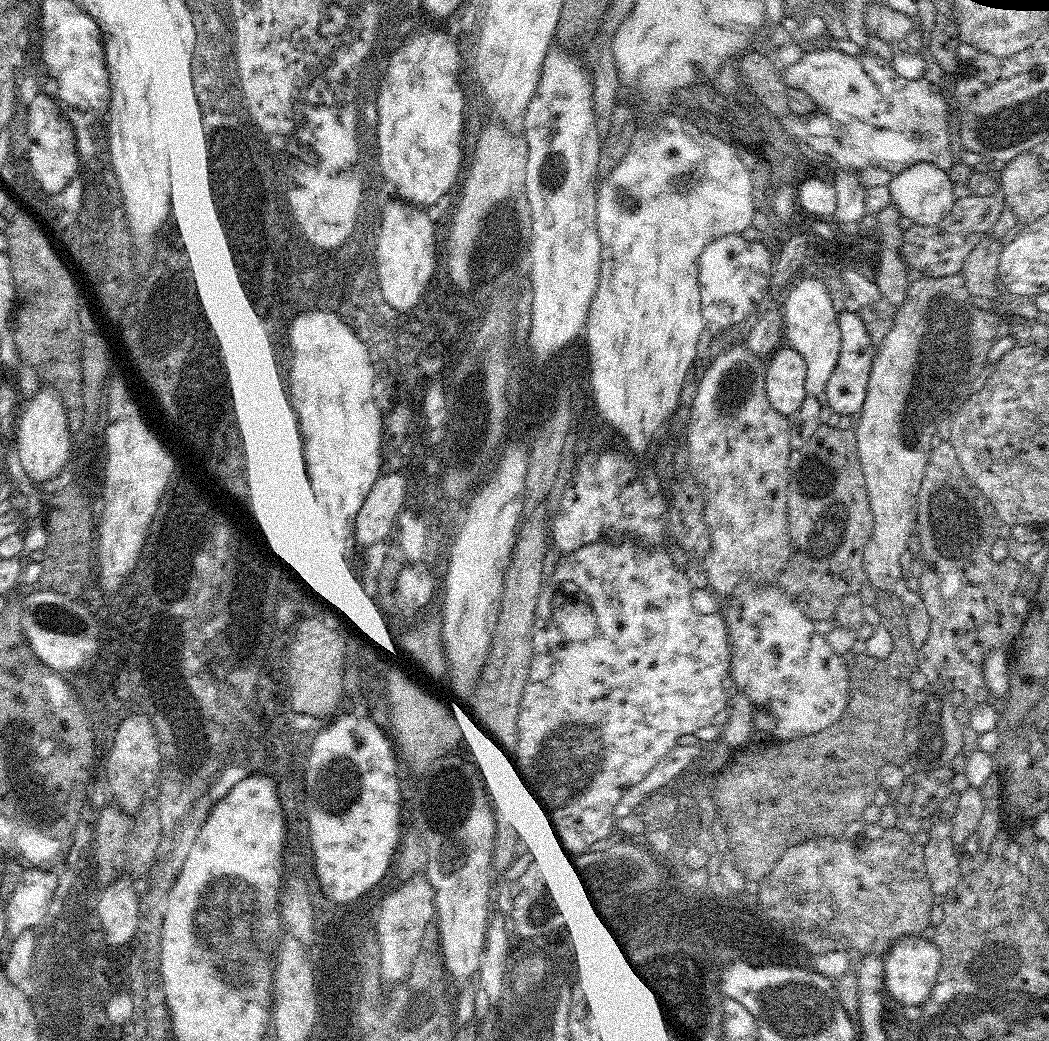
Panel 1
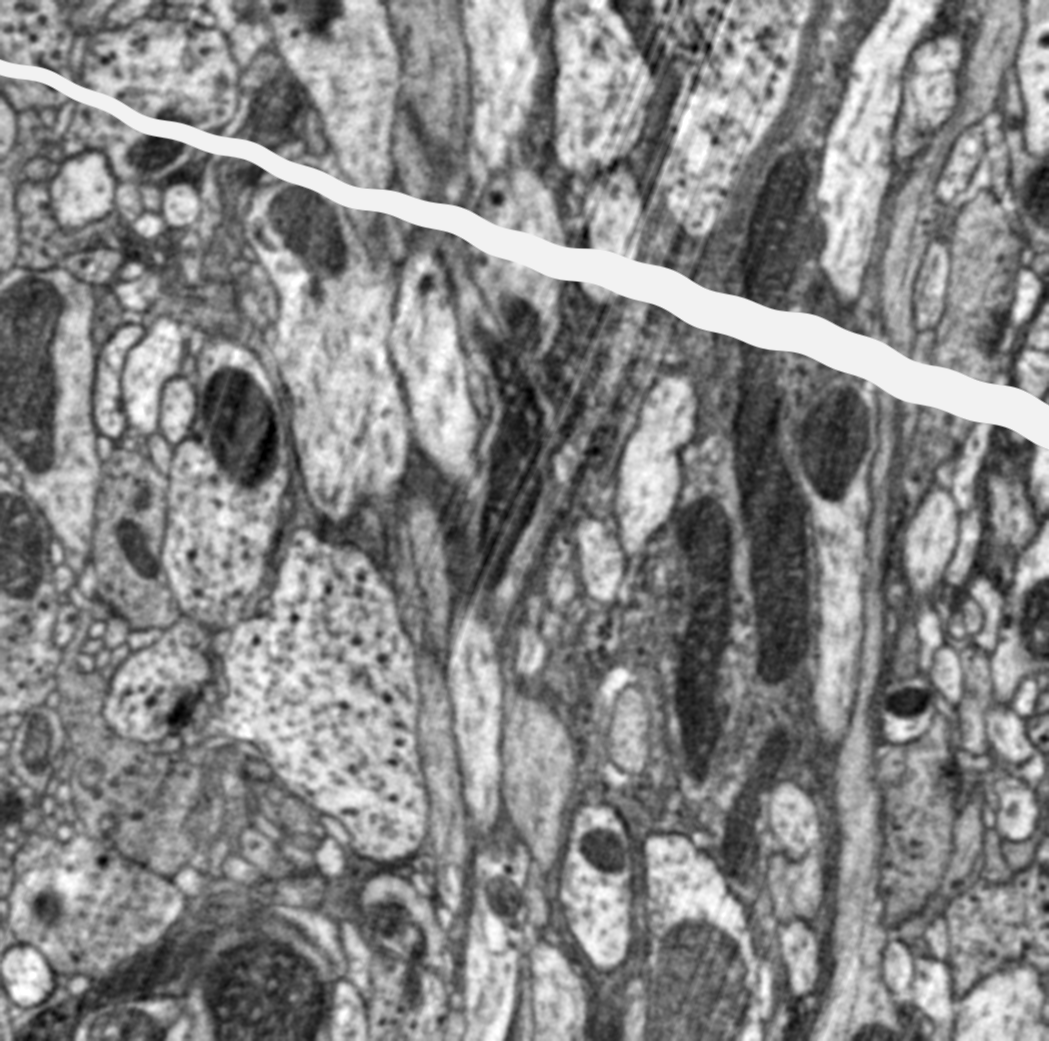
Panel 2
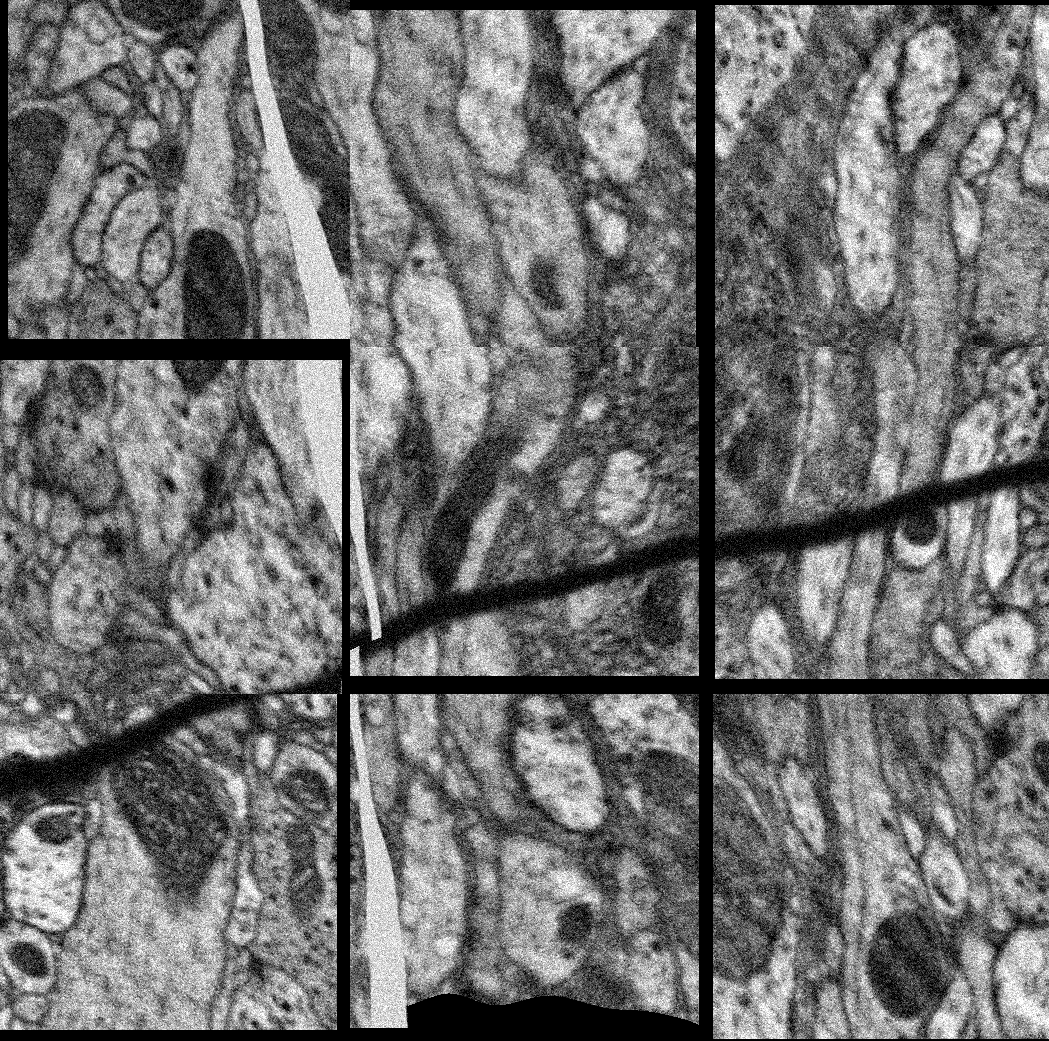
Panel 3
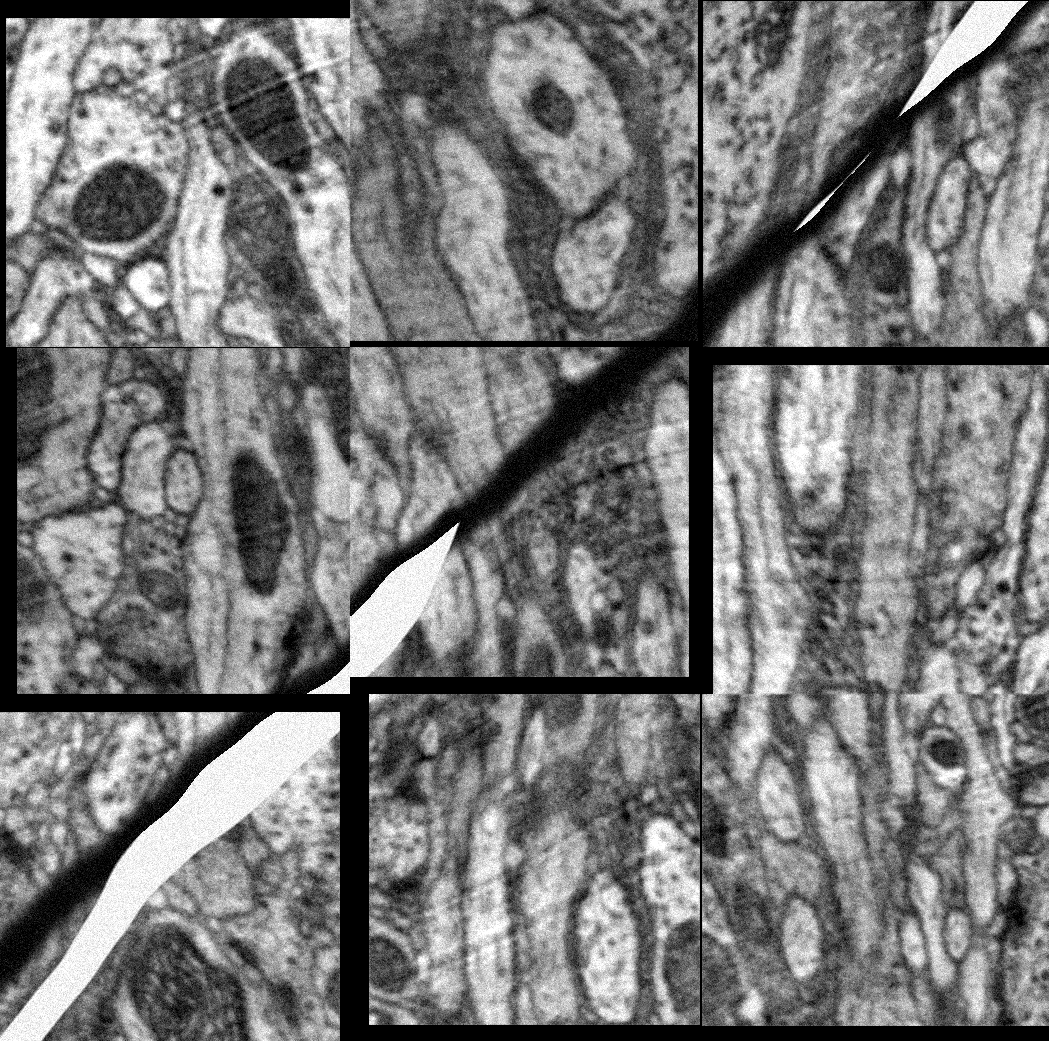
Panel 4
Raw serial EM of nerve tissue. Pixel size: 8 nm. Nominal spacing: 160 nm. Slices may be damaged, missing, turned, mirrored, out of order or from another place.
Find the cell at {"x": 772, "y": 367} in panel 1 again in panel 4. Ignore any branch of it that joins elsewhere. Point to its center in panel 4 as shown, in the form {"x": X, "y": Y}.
{"x": 183, "y": 485}

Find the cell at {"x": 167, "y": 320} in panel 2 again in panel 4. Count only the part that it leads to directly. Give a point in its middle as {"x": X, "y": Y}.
{"x": 141, "y": 492}

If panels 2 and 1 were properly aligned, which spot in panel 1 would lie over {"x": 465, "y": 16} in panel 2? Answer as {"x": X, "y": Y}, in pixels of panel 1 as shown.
{"x": 545, "y": 15}

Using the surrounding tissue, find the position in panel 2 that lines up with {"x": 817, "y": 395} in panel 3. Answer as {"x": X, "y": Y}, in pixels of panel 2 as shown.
{"x": 765, "y": 499}

